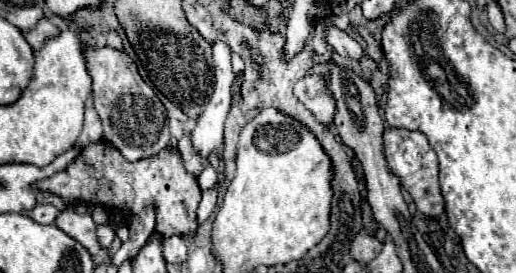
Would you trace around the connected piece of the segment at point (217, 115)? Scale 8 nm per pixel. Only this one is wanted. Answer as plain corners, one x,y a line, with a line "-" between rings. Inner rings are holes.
213,42
215,64
215,92
191,132
191,148
201,158
207,158
223,142
223,122
231,106
231,84
235,74
231,70
231,48
225,42

